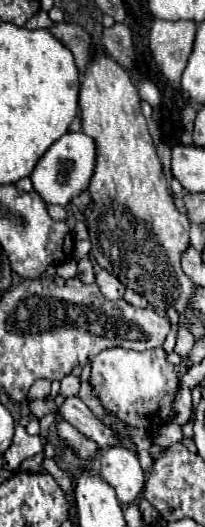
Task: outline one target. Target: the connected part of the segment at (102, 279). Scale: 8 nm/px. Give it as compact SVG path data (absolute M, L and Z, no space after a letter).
M102 269L96 275L96 283L98 283L100 291L104 293L104 297L108 297L110 301L116 301L116 299L122 299L124 297L124 285L116 277L112 277L108 271Z

